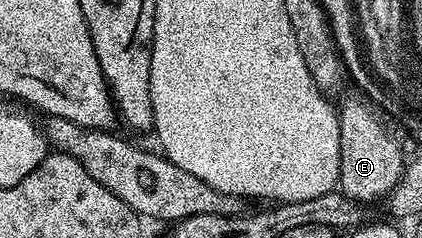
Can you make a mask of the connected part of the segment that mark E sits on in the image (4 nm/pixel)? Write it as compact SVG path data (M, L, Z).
M347 98L338 103L339 135L341 136L341 164L338 189L356 204L386 199L401 180L405 157L396 150L391 138L383 134L383 125L366 101Z

